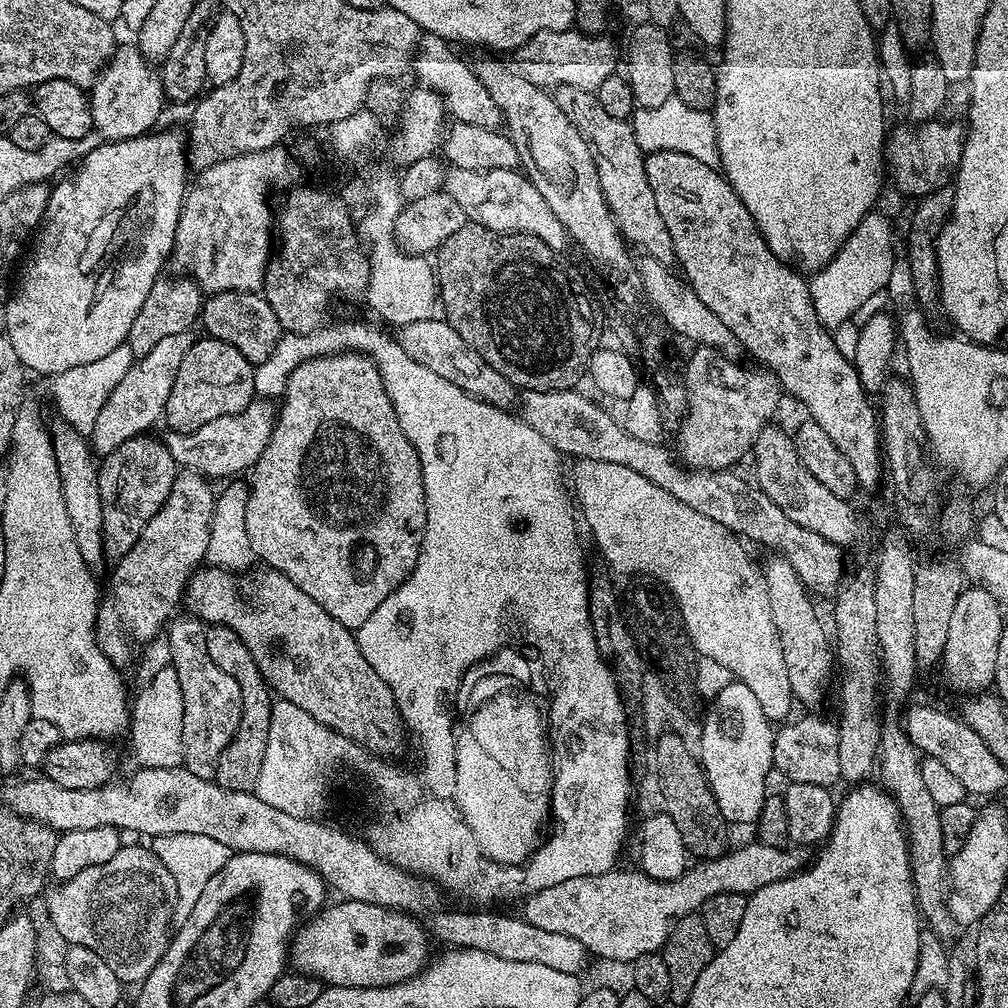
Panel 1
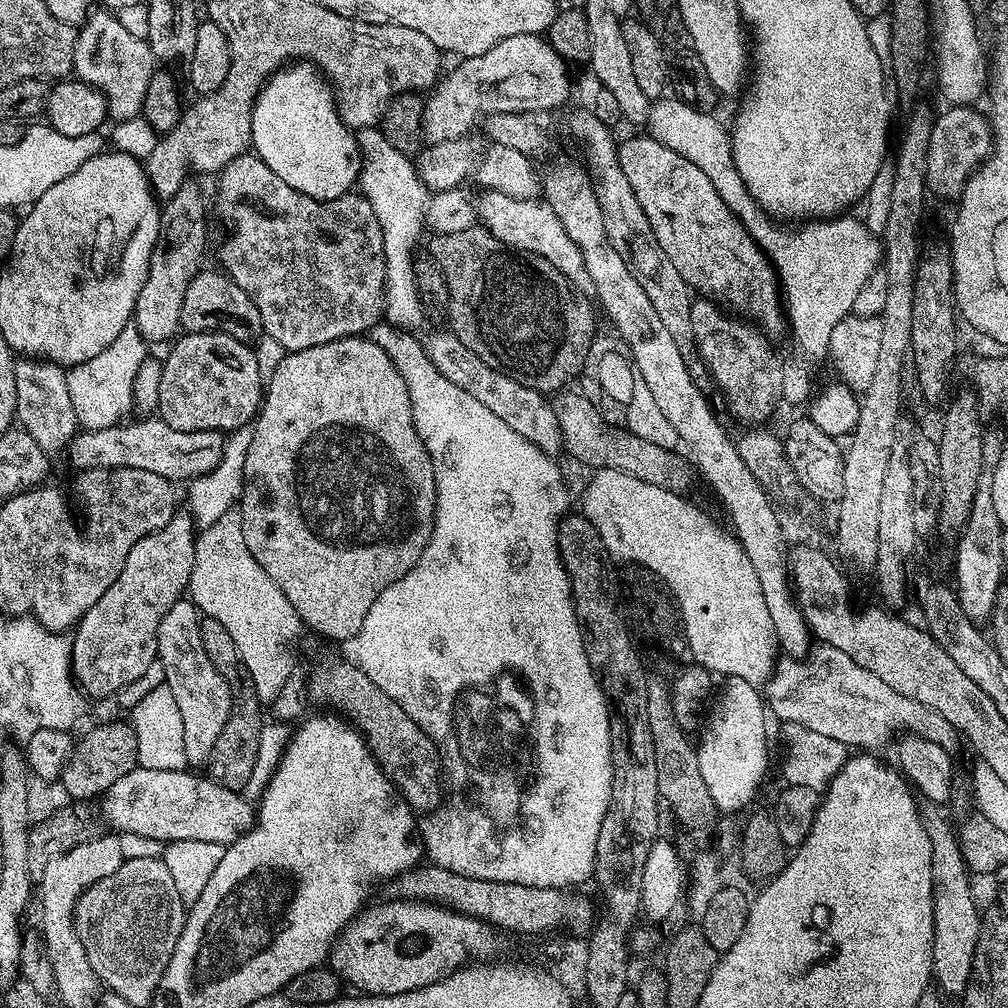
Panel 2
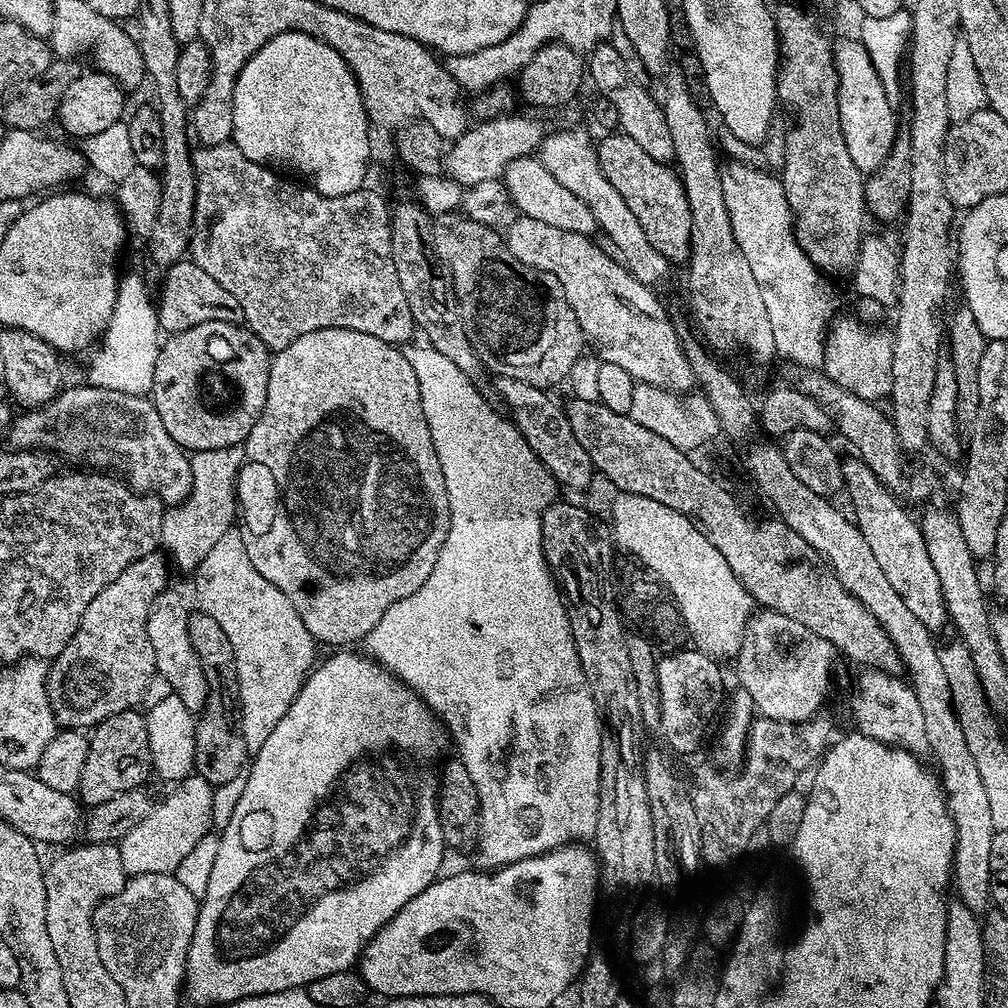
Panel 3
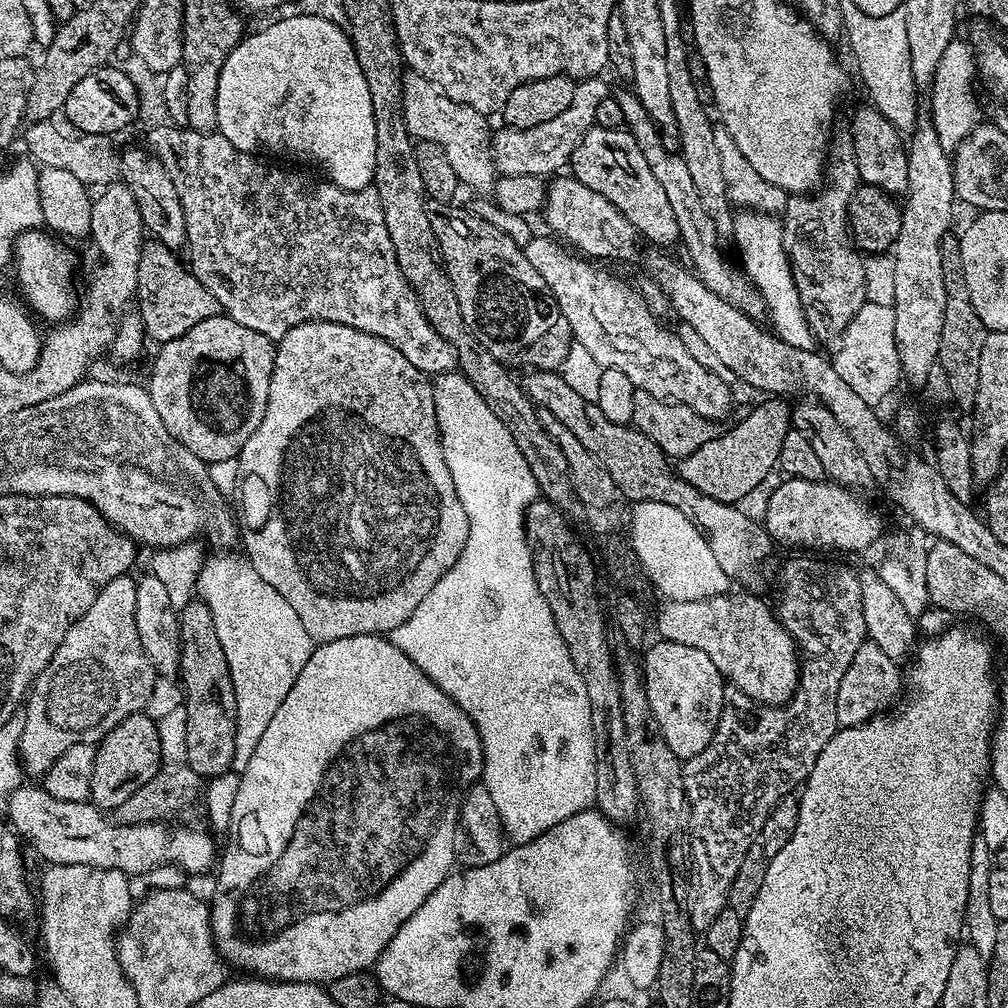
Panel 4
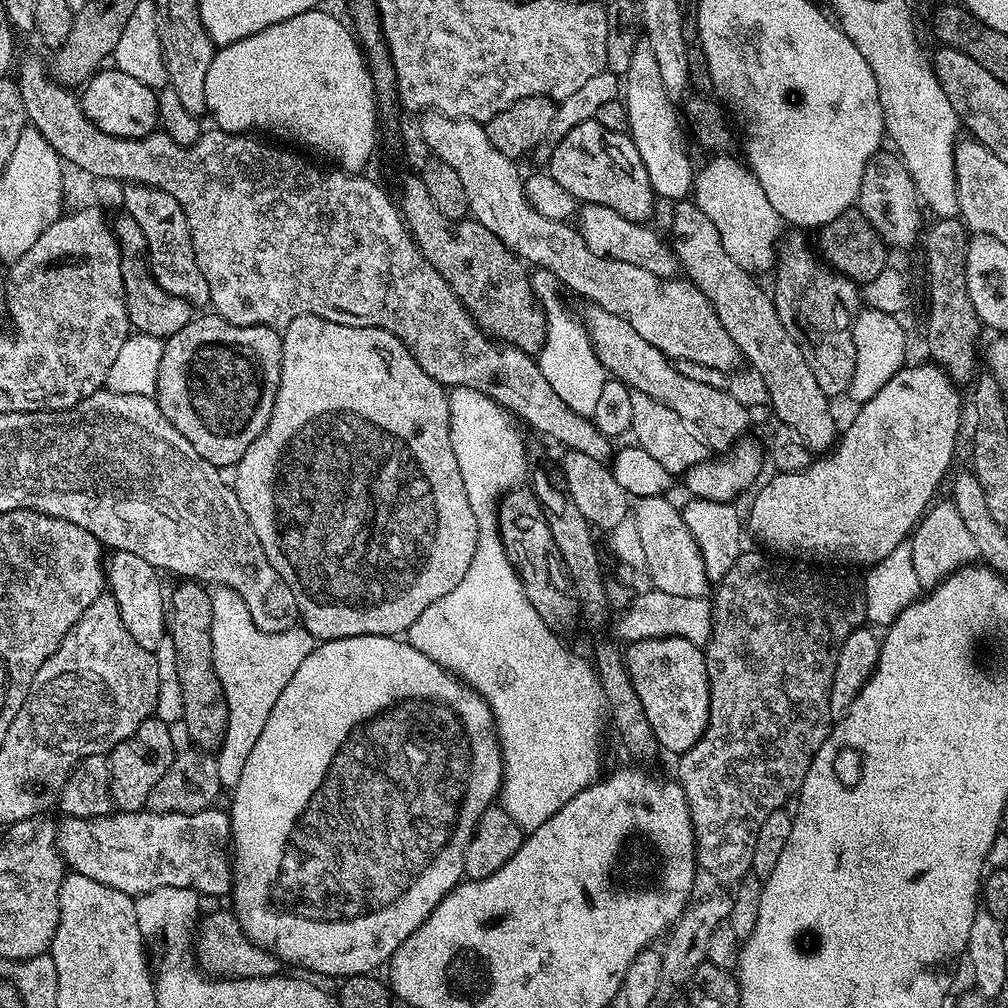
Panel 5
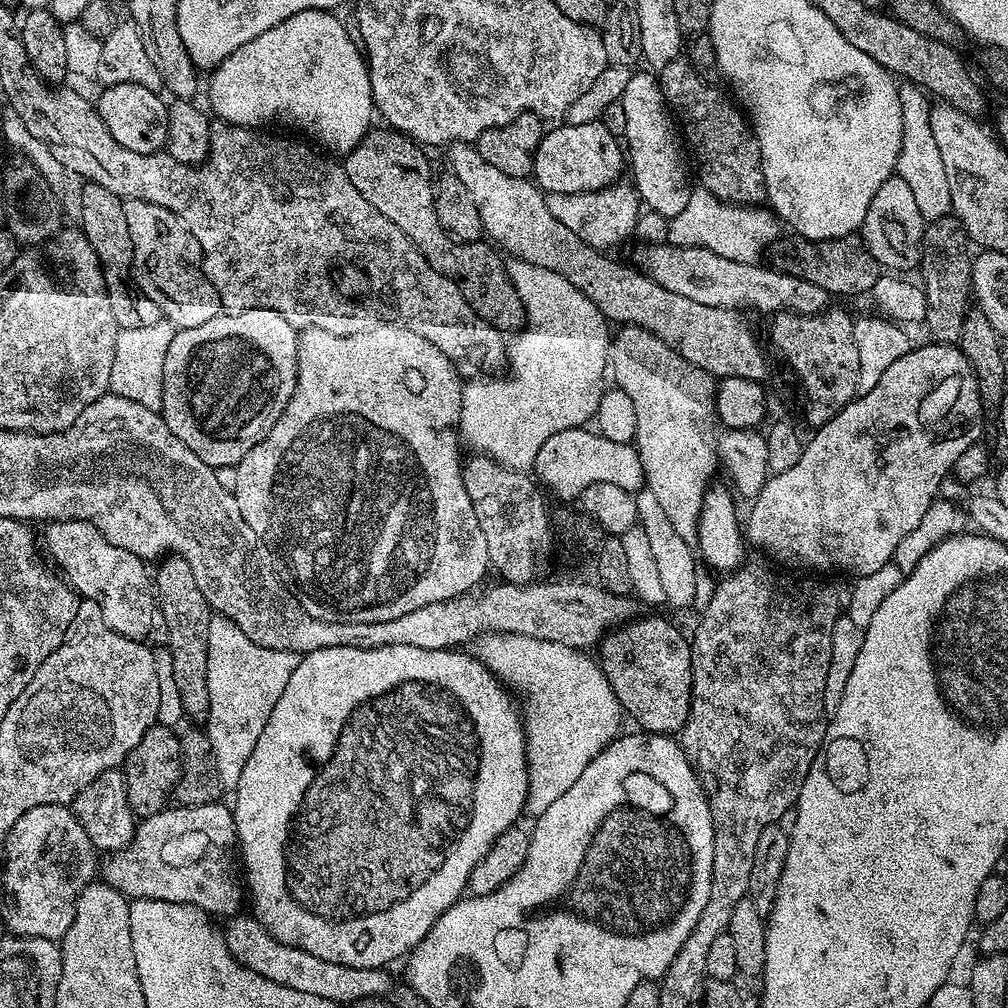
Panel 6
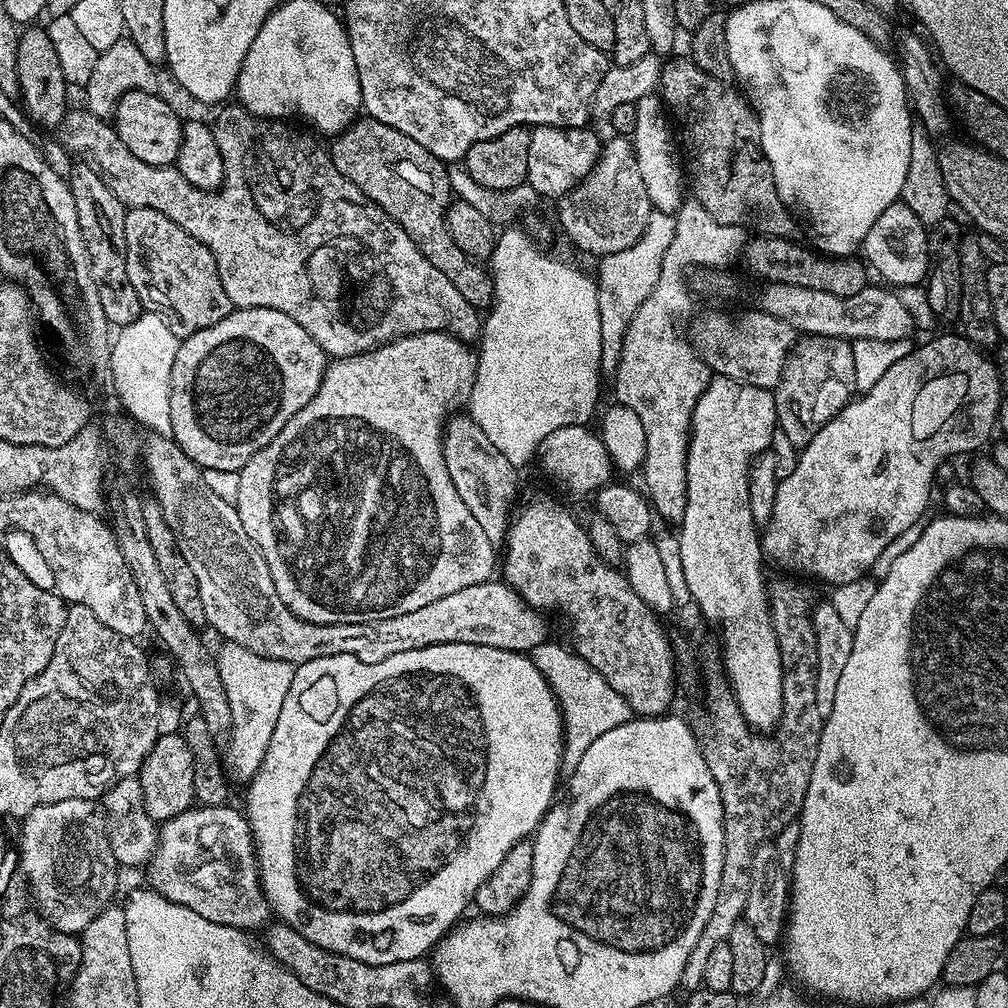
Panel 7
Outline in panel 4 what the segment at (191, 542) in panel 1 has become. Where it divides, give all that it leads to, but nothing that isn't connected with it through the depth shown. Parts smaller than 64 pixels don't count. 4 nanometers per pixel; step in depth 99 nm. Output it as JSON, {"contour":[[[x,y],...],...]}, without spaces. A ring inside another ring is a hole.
{"contour":[[[125,574],[106,582],[106,586],[94,598],[94,606],[66,630],[62,646],[50,658],[50,662],[32,685],[22,710],[24,732],[20,736],[20,762],[25,773],[43,778],[70,750],[70,746],[79,744],[99,745],[101,740],[121,724],[130,714],[145,711],[147,700],[152,697],[158,677],[156,668],[148,661],[146,650],[142,650],[142,638],[138,638],[136,621],[136,580]]]}

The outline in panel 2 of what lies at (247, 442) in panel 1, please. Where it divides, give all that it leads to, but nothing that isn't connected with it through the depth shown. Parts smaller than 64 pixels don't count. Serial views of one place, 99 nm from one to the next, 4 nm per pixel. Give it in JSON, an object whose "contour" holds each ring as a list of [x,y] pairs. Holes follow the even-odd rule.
{"contour":[[[140,418],[137,424],[128,423],[96,426],[88,430],[92,432],[77,433],[66,450],[66,456],[80,472],[88,468],[133,468],[162,474],[173,482],[191,482],[197,476],[206,475],[218,466],[222,458],[225,437],[219,432],[174,430],[174,426],[159,418]]]}

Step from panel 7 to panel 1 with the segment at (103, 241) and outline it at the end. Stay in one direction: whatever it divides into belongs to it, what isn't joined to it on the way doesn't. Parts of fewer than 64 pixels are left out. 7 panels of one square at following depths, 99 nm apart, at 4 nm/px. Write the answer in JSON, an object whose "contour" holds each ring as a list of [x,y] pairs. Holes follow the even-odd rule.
{"contour":[[[260,292],[211,293],[203,301],[200,320],[211,339],[225,340],[253,366],[266,362],[270,354],[274,354],[282,335],[278,314],[274,314],[270,302]]]}

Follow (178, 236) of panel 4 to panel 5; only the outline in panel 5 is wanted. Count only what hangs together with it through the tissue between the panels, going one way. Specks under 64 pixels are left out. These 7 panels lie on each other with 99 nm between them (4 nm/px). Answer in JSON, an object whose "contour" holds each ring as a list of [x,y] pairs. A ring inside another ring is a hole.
{"contour":[[[124,184],[123,187],[123,211],[132,216],[142,229],[142,234],[146,234],[148,269],[158,286],[166,290],[166,294],[182,298],[187,304],[207,305],[210,301],[210,286],[206,286],[206,278],[202,270],[198,270],[192,231],[186,222],[182,206],[178,206],[178,198],[166,194],[166,190],[158,190],[145,184]]]}

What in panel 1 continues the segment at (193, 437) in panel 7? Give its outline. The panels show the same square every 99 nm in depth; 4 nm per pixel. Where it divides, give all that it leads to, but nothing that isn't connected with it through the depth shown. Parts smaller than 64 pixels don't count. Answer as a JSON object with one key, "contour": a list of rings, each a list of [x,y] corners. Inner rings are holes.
{"contour":[[[197,339],[190,346],[178,370],[178,378],[174,378],[174,390],[170,390],[170,398],[166,398],[162,420],[174,432],[199,430],[206,426],[206,422],[214,422],[214,418],[246,410],[246,406],[257,399],[254,386],[256,370],[252,363],[242,358],[242,354],[238,354],[238,350],[225,340],[203,339]]]}

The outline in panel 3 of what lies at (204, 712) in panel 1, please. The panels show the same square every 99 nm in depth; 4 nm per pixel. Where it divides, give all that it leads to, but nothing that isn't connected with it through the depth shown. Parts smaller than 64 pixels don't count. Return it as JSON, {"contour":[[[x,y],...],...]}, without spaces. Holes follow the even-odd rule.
{"contour":[[[165,590],[154,598],[152,609],[146,622],[146,634],[150,634],[150,647],[154,649],[156,659],[156,671],[166,681],[170,682],[172,694],[177,695],[182,700],[183,705],[191,710],[202,710],[206,706],[210,695],[206,674],[202,670],[202,662],[198,662],[198,654],[194,654],[194,645],[190,642],[190,630],[188,629],[189,605],[184,605],[184,600],[173,590]]]}

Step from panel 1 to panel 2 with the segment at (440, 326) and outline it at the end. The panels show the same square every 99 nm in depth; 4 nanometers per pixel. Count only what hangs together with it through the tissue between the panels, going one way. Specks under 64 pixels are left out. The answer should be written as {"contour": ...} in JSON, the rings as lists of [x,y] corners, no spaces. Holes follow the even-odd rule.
{"contour":[[[443,331],[434,333],[426,340],[428,357],[434,362],[434,366],[438,366],[440,373],[450,382],[454,382],[454,386],[466,390],[466,394],[478,398],[478,402],[482,402],[482,406],[486,406],[490,414],[498,414],[498,418],[502,418],[502,422],[506,422],[506,426],[510,426],[514,434],[522,434],[522,438],[538,446],[538,450],[549,454],[556,454],[556,451],[559,453],[564,447],[564,439],[558,426],[553,401],[548,401],[551,399],[545,393],[534,390],[510,378],[499,368],[482,362],[482,358],[478,358],[478,354],[474,354],[474,350],[465,346],[452,331]]]}

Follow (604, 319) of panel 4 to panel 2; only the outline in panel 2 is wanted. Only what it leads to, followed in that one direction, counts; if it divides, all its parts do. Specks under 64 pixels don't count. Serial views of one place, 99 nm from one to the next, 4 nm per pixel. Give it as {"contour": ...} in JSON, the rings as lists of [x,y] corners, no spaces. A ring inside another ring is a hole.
{"contour":[[[485,191],[483,195],[478,200],[478,220],[498,242],[517,253],[542,257],[567,280],[579,282],[585,279],[582,250],[574,244],[570,234],[566,234],[562,222],[558,222],[558,214],[554,214],[547,202],[510,198],[510,194],[501,192]]]}

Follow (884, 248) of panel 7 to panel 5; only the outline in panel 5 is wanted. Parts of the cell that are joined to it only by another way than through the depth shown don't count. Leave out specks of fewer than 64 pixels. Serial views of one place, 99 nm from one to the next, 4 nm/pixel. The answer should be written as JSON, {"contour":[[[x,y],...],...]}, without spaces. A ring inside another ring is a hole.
{"contour":[[[881,150],[870,158],[862,174],[858,211],[870,222],[874,231],[884,239],[889,249],[908,248],[915,240],[917,243],[918,233],[922,228],[922,223],[920,224],[922,201],[920,195],[916,193],[916,187],[906,166],[900,161],[895,151]]]}

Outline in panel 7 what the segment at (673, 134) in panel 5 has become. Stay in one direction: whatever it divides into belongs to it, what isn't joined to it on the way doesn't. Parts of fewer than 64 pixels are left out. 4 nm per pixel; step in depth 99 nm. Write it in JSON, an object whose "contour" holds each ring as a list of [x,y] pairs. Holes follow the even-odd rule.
{"contour":[[[650,95],[639,99],[635,110],[635,134],[631,137],[638,170],[641,171],[642,182],[645,183],[653,209],[675,215],[686,199],[686,170],[679,145],[675,144],[668,124],[670,120],[659,97]]]}

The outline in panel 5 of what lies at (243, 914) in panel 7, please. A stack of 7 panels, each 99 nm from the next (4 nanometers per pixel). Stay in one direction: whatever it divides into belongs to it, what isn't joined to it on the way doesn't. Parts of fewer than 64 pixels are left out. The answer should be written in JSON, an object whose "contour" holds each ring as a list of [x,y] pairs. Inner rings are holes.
{"contour":[[[213,806],[190,814],[116,810],[92,820],[64,816],[56,829],[56,847],[60,849],[60,855],[71,871],[86,874],[86,878],[94,878],[94,882],[102,882],[104,886],[114,886],[114,890],[122,890],[133,898],[174,887],[188,887],[199,895],[227,897],[232,890],[232,822],[227,811],[219,812],[218,809]]]}

